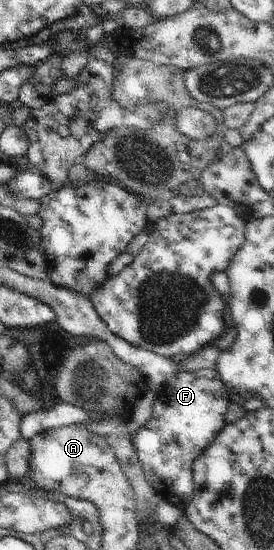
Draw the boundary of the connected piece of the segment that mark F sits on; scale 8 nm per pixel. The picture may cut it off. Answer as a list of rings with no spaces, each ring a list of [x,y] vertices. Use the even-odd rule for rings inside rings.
[[[216,369],[179,372],[169,376],[161,389],[154,394],[156,398],[152,407],[151,419],[133,434],[132,440],[150,486],[167,502],[183,509],[193,495],[193,462],[209,444],[213,443],[219,432],[227,425],[225,414],[230,399],[225,389],[225,382]]]

